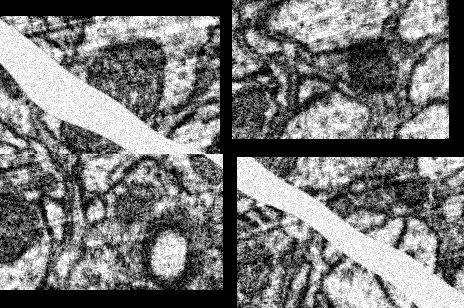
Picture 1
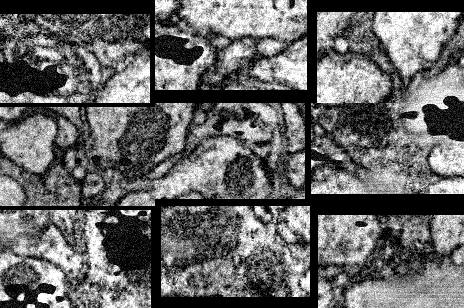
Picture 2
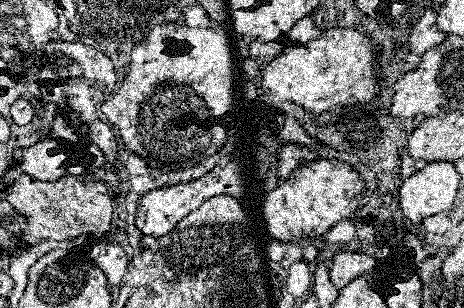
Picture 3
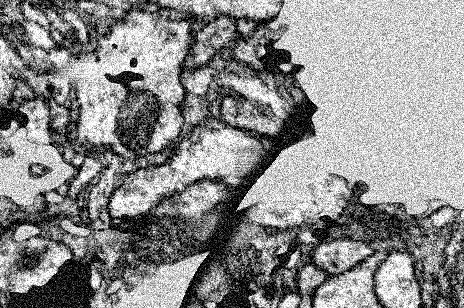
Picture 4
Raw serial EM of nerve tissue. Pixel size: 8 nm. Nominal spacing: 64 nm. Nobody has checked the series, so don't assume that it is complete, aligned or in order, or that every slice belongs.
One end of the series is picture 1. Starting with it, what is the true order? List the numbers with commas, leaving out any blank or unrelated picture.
1, 3, 2, 4

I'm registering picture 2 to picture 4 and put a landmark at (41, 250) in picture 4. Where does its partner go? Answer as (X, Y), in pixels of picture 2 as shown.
(33, 269)

